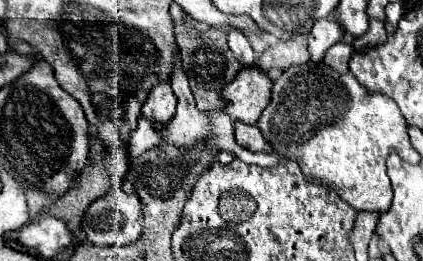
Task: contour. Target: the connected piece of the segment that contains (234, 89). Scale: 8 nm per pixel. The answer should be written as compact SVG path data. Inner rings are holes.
M251 66L251 68L241 68L239 74L235 76L235 80L223 90L223 98L227 102L225 112L229 116L233 116L235 120L241 120L245 124L257 124L263 108L269 104L271 98L271 84L273 80L269 78L267 72L263 72L259 66Z

